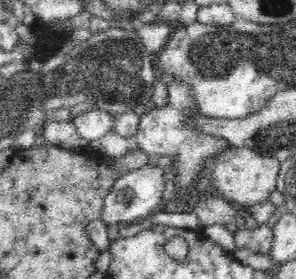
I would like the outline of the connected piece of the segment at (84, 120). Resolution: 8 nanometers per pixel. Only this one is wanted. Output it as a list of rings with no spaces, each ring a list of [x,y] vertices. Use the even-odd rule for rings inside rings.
[[[94,109],[78,113],[71,119],[77,132],[88,142],[94,142],[116,129],[117,117],[112,117],[110,112]]]

